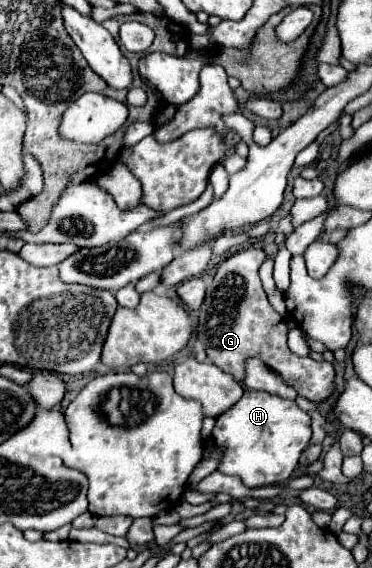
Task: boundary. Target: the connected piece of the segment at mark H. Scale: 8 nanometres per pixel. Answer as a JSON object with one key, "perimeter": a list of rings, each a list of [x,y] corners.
{"perimeter":[[[245,390],[241,400],[217,418],[213,440],[217,446],[225,446],[219,472],[239,476],[247,488],[259,488],[249,484],[283,484],[291,478],[303,448],[311,440],[311,418],[295,400],[279,398],[269,392]]]}

